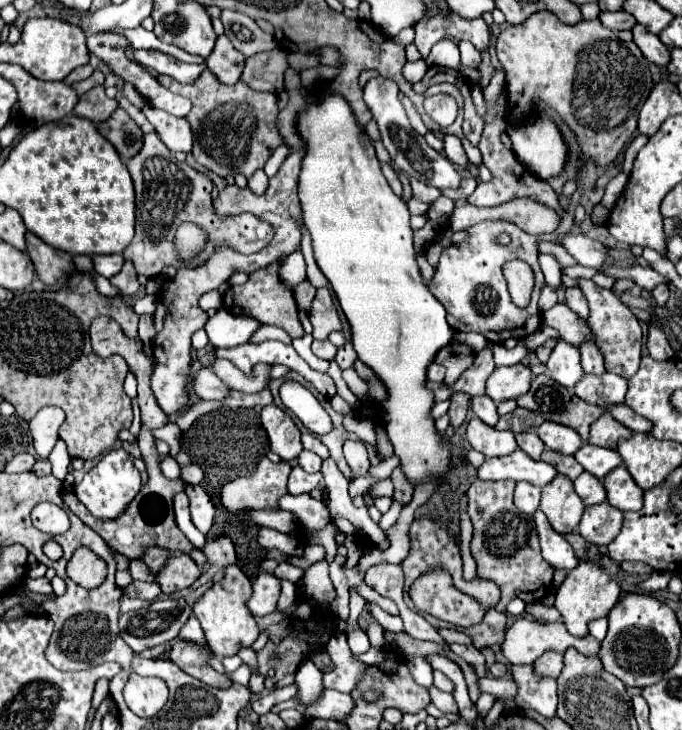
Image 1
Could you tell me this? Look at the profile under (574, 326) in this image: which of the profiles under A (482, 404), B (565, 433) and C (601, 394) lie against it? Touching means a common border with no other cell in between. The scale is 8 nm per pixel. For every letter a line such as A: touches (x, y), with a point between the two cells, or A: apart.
A: apart
B: apart
C: apart

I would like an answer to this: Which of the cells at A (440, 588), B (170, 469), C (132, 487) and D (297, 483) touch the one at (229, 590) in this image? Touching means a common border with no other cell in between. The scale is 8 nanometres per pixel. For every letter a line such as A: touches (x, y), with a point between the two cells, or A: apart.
A: apart
B: apart
C: apart
D: apart

